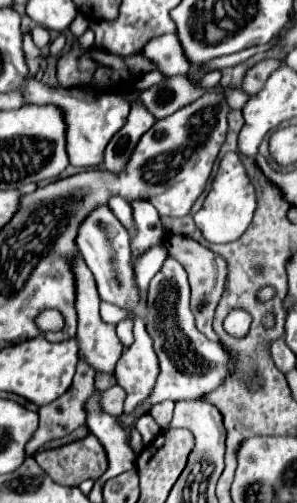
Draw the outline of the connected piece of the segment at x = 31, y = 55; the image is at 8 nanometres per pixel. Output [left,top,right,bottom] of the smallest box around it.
[23,34,41,76]

